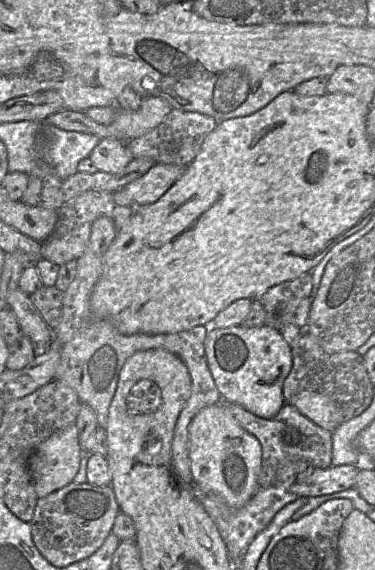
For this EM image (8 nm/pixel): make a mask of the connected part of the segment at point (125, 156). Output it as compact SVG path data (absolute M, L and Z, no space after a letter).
M102 138L88 158L98 171L117 173L133 159L126 147L126 141L117 138Z

